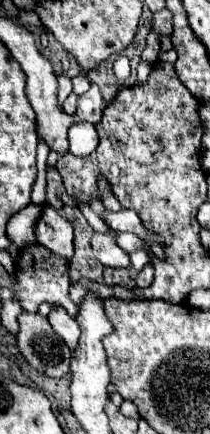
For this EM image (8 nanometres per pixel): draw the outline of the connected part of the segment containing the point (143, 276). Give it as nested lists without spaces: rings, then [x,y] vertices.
[[[146,265],[146,267],[138,273],[136,283],[138,283],[138,287],[140,287],[140,289],[146,289],[146,287],[150,287],[152,279],[154,279],[154,267],[152,267],[152,265]]]

